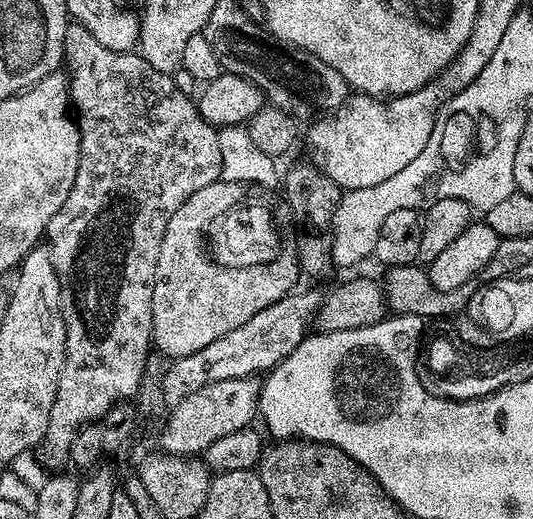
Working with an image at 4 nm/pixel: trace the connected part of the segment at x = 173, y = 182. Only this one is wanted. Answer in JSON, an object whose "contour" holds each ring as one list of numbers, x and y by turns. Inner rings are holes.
{"contour":[[77,23,67,24,64,31,62,59,80,131,80,167,72,191,64,199,64,207,52,215,45,236,59,277,67,329,64,367,60,371,52,415,48,415,48,431,40,446,44,464,50,471,61,470,65,466,62,464,70,461,72,439,76,439,82,426,101,422,111,407,130,399,126,397,139,396,142,377,151,360,152,287,156,283,156,263,160,263,160,243,164,243,168,219,176,215,176,207,188,195,222,176,218,129,202,118,197,104,180,86,174,85,171,74,156,71,152,63,140,60,137,52,117,53,104,47,88,27]]}

